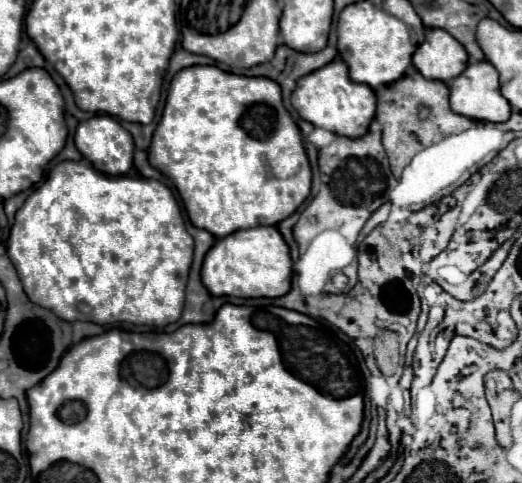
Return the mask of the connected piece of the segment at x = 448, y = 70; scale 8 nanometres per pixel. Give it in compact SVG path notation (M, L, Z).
M430 28L426 30L426 40L416 48L412 62L424 78L450 82L466 70L468 54L446 30Z

